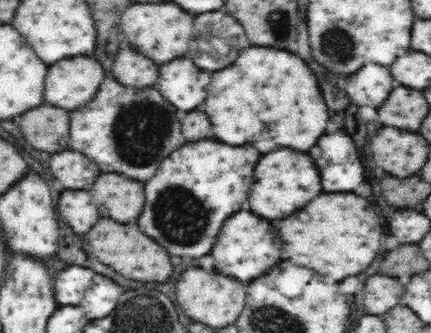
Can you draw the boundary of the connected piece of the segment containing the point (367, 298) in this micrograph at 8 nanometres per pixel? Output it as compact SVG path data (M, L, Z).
M372 275L364 287L364 309L370 315L380 315L390 311L394 305L400 303L404 289L398 279L386 275Z

